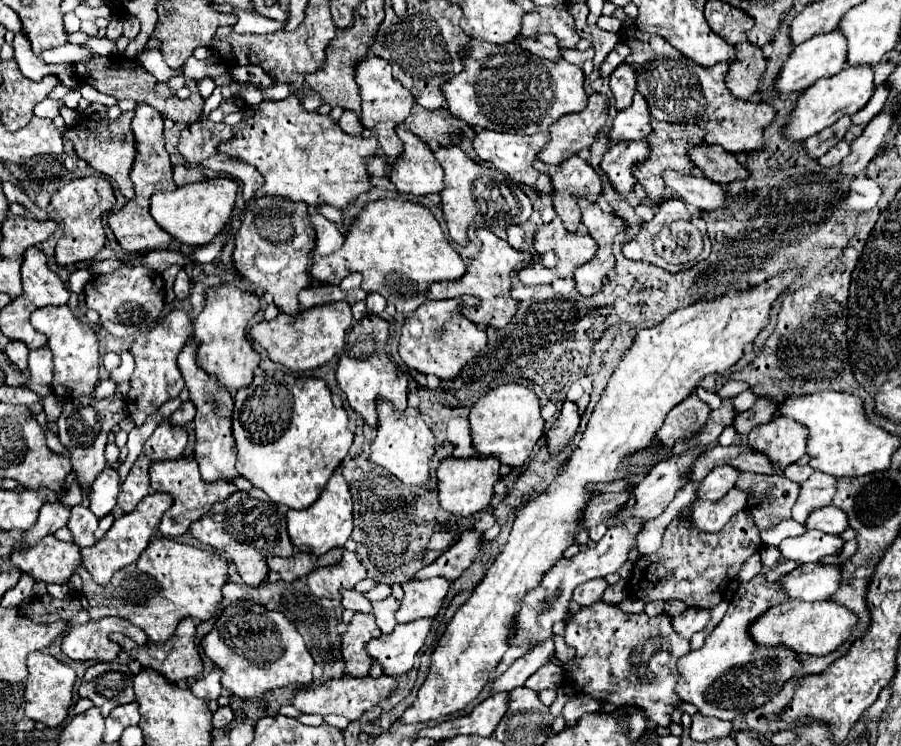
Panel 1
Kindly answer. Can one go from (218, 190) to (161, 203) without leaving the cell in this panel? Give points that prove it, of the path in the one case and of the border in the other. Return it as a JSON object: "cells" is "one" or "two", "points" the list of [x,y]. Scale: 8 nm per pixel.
{"cells":"one","points":[[218,191],[182,214]]}

